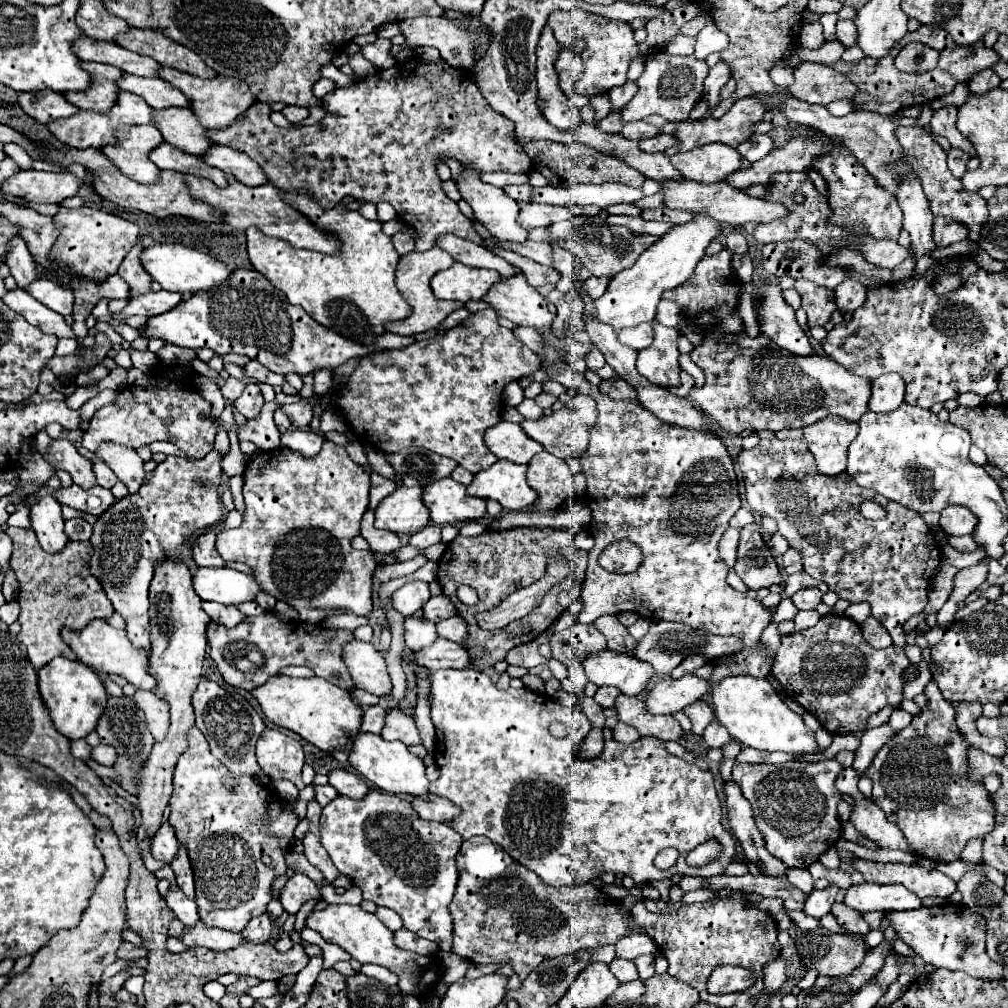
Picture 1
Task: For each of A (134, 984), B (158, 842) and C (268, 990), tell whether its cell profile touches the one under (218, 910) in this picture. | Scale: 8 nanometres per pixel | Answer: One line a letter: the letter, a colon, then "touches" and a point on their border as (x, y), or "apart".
A: apart
B: touches (174, 832)
C: apart

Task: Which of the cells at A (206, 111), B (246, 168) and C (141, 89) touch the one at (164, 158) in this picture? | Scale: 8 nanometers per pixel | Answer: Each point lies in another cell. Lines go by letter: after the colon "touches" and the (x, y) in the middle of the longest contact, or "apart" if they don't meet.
A: apart
B: touches (213, 166)
C: apart

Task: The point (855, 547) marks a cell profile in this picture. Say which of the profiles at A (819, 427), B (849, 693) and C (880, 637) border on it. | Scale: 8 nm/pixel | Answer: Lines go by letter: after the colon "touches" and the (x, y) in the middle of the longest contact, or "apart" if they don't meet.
A: touches (816, 464)
B: touches (898, 647)
C: touches (884, 627)

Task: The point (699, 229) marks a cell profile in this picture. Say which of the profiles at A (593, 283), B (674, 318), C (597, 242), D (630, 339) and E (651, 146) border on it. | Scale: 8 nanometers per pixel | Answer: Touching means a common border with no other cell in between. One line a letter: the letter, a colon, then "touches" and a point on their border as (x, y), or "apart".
A: touches (605, 289)
B: touches (656, 309)
C: touches (636, 260)
D: touches (634, 326)
E: apart

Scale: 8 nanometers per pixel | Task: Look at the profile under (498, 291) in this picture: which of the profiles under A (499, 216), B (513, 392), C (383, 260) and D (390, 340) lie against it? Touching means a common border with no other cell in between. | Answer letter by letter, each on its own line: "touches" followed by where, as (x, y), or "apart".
A: apart
B: apart
C: apart
D: apart

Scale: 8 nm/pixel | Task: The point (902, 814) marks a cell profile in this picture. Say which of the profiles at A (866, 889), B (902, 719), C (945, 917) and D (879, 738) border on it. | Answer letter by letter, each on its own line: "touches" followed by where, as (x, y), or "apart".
A: apart
B: touches (907, 725)
C: apart
D: touches (878, 752)

